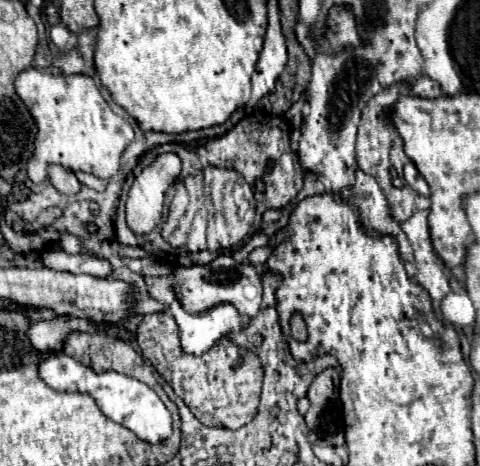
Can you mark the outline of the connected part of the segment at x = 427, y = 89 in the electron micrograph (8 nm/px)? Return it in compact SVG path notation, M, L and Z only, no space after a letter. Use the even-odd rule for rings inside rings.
M418 78L414 84L412 84L412 92L420 98L438 98L442 96L442 90L440 90L440 84L430 80L430 78Z

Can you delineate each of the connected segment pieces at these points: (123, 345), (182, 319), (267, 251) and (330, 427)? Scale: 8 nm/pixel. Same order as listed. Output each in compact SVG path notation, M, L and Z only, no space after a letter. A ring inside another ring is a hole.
M72 332L65 341L65 353L76 360L80 360L82 364L88 364L90 368L96 368L96 370L116 370L116 372L124 372L148 386L160 386L158 380L152 376L150 368L144 364L144 356L138 354L128 342L120 340L120 338L114 338L106 332Z
M180 302L170 304L170 314L178 324L180 346L186 354L200 356L210 350L218 340L228 338L232 332L240 332L248 326L248 320L238 314L232 304L212 306L204 314L190 314L180 308Z
M268 245L265 247L257 248L250 253L248 256L248 261L255 266L264 264L271 253L272 248L270 248Z
M326 368L312 380L308 388L310 408L306 412L306 426L312 432L316 432L318 438L330 438L342 432L344 428L338 388L340 388L338 368Z

